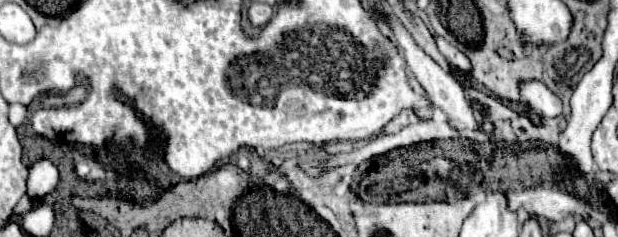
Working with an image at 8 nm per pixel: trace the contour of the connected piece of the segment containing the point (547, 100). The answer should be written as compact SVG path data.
M521 81L519 83L521 99L537 113L545 117L561 115L561 99L553 95L541 81Z

